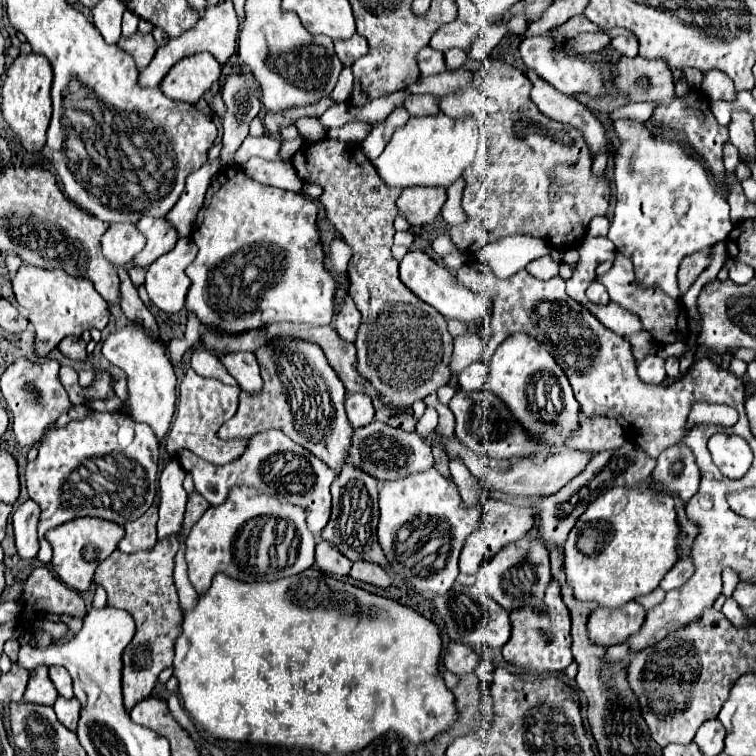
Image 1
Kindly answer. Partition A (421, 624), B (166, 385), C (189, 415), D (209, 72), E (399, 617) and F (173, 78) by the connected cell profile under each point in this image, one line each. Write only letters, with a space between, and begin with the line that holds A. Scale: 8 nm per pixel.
A E
B
C
D F

